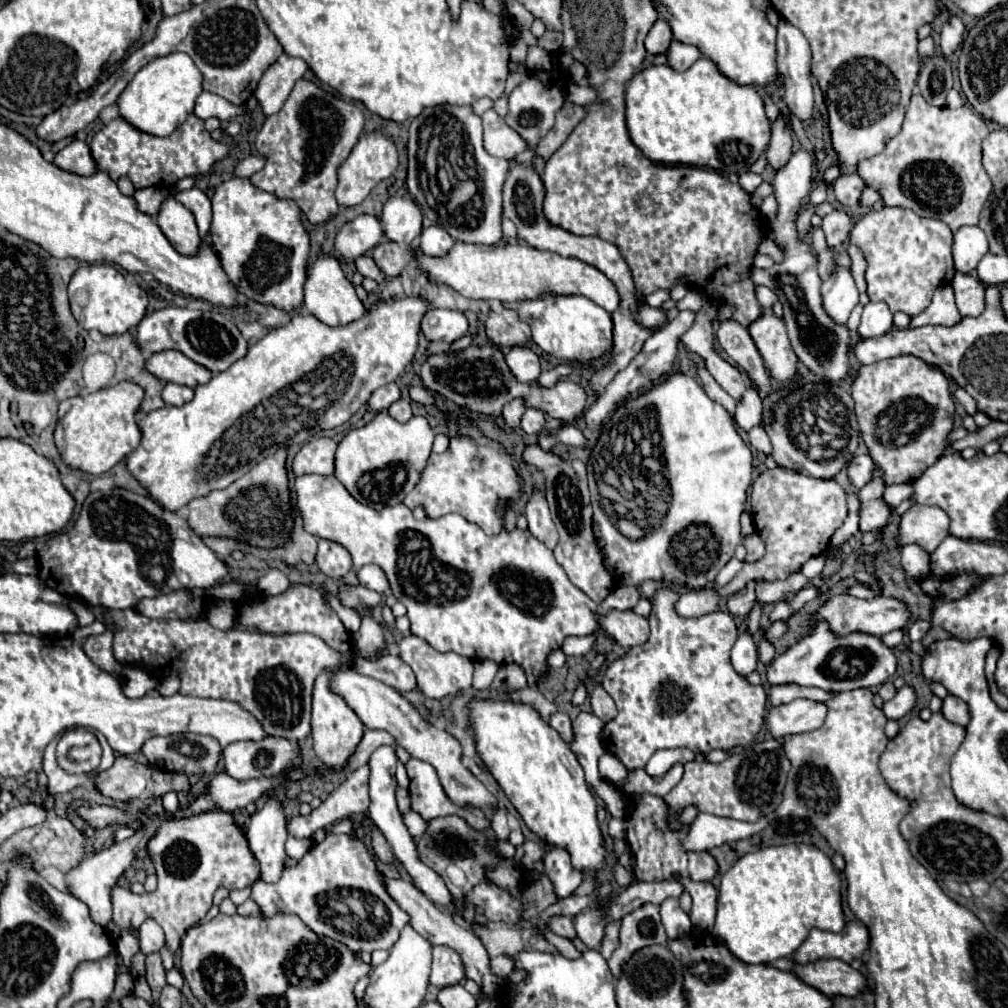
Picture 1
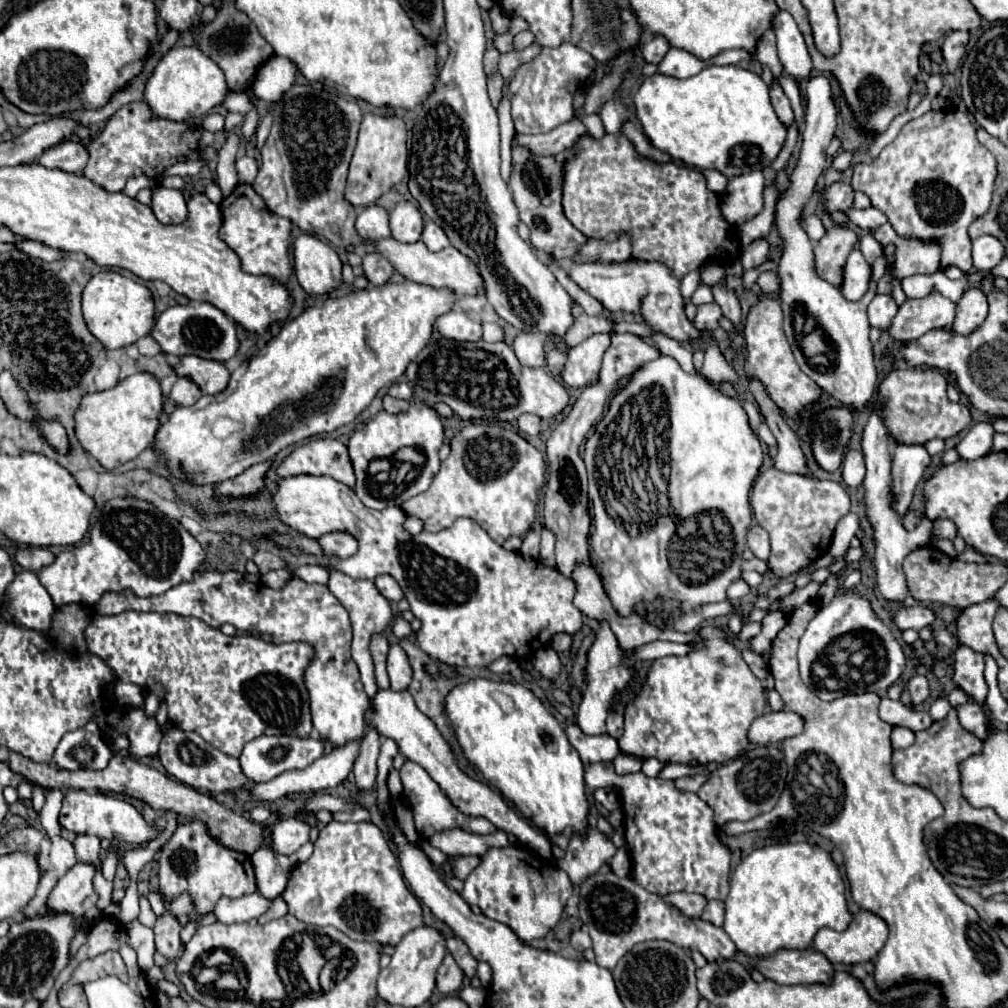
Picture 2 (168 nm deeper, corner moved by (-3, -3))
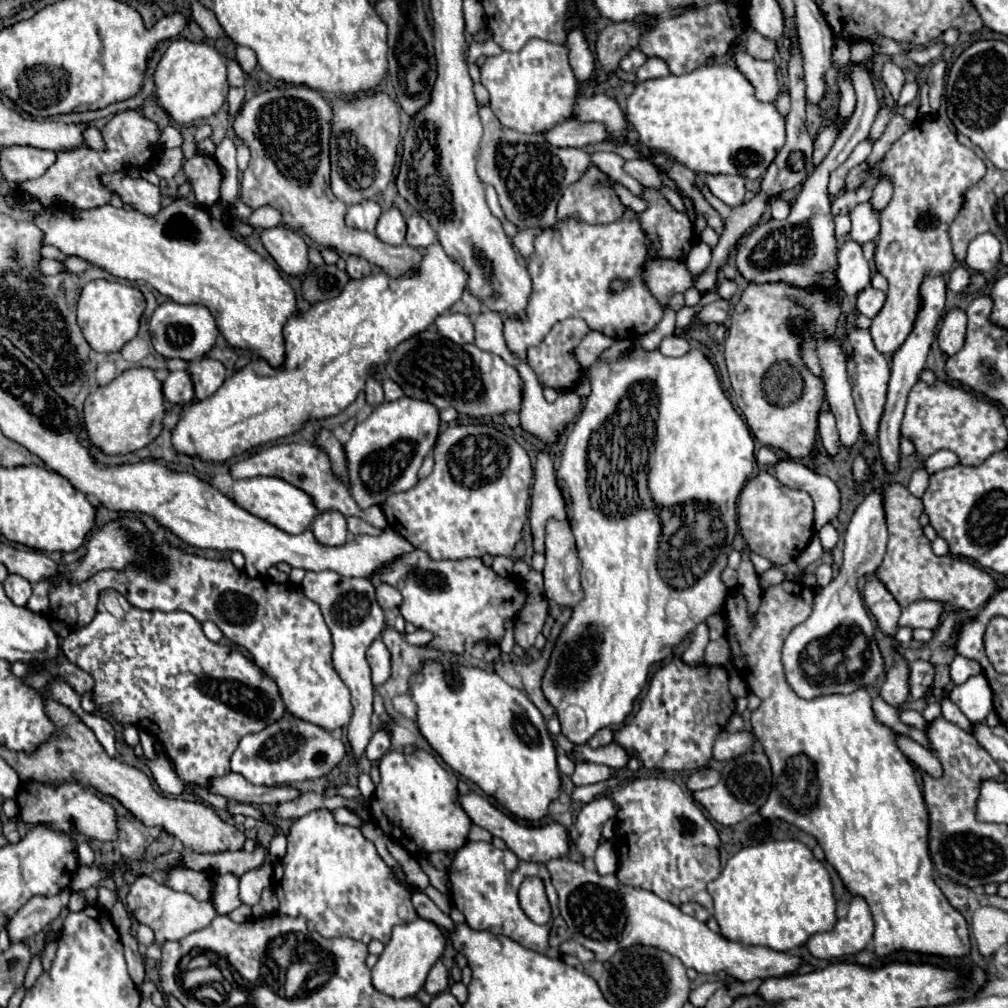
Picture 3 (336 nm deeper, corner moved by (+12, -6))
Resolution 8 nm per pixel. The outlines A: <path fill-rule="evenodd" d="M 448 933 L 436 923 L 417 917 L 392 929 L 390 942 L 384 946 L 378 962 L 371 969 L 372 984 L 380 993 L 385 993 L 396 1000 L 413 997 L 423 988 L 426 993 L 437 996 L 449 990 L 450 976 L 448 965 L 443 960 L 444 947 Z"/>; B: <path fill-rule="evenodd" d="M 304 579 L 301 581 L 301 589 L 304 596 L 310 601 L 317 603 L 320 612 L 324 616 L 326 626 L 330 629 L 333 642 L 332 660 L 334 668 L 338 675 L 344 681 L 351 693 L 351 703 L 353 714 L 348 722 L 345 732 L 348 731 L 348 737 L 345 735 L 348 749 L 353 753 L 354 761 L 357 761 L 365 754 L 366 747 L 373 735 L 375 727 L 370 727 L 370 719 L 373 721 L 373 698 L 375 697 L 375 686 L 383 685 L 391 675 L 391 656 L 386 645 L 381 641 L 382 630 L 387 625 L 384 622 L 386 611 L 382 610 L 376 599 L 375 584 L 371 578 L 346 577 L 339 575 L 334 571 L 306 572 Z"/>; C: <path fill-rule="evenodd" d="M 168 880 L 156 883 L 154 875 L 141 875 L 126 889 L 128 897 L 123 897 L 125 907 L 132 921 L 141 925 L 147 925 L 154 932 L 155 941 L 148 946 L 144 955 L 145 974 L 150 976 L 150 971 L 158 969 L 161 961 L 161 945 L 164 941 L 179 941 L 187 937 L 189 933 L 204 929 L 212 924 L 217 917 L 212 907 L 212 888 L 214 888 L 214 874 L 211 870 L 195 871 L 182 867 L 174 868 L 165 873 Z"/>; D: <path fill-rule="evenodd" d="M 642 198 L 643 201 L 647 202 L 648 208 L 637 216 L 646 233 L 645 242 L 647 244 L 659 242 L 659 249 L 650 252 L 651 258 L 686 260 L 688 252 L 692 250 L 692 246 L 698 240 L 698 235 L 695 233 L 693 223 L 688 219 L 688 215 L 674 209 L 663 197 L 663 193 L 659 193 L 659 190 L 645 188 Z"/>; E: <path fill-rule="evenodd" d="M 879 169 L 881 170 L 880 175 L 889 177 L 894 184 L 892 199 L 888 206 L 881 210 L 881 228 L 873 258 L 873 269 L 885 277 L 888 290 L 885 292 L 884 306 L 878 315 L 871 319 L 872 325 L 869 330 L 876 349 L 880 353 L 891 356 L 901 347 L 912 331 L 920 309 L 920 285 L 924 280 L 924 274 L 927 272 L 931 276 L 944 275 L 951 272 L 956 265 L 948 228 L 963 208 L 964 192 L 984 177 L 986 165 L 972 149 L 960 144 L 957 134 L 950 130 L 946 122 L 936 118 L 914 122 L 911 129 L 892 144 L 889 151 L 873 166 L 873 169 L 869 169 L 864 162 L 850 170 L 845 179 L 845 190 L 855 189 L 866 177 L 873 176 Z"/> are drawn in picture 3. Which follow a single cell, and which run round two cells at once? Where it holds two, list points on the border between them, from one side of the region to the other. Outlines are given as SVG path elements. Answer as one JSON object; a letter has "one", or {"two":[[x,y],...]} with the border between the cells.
{"A":{"two":[[442,959],[439,959],[427,972],[423,988]]},"B":{"two":[[379,637],[365,651],[365,658],[370,669],[370,679],[374,686]]},"C":{"two":[[163,883],[176,890],[187,892],[198,900],[210,901]]},"D":"one","E":"one"}

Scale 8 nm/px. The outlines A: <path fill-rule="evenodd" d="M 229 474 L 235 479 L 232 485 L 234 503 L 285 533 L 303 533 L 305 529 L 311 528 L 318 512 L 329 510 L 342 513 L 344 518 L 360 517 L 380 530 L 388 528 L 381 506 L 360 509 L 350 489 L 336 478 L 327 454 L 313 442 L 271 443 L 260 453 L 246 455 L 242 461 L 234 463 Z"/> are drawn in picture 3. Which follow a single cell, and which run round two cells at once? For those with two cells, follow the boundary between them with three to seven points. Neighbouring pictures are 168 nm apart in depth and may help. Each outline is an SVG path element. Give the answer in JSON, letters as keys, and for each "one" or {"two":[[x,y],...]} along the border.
{"A":{"two":[[235,480],[237,478],[258,475],[278,476],[303,490],[319,511]]}}

